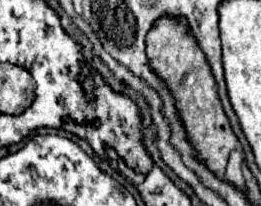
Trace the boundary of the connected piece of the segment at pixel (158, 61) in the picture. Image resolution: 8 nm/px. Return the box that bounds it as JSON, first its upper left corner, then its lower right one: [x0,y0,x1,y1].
[146,19,240,179]

